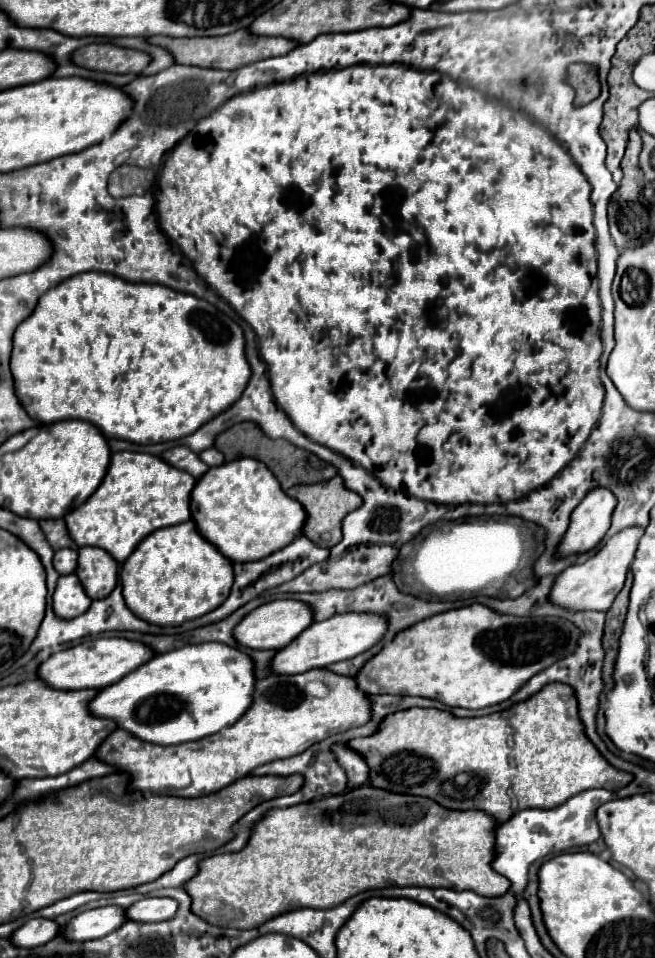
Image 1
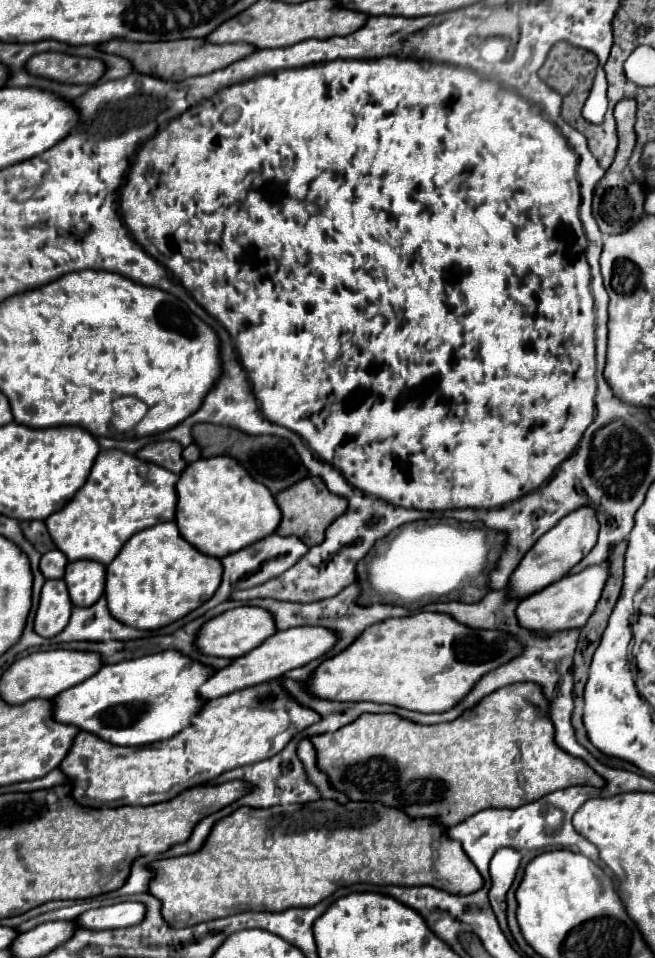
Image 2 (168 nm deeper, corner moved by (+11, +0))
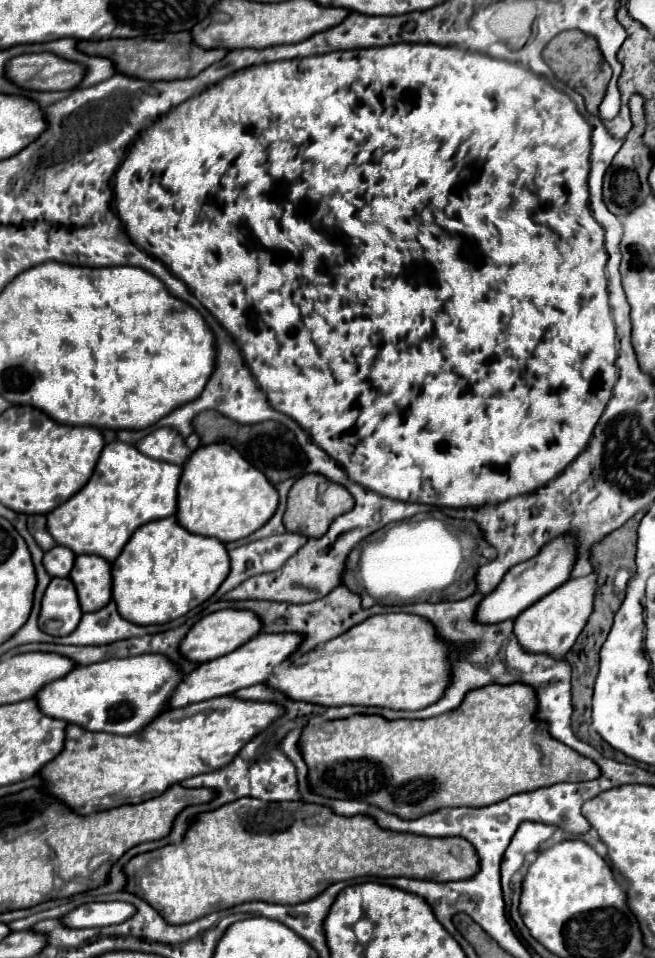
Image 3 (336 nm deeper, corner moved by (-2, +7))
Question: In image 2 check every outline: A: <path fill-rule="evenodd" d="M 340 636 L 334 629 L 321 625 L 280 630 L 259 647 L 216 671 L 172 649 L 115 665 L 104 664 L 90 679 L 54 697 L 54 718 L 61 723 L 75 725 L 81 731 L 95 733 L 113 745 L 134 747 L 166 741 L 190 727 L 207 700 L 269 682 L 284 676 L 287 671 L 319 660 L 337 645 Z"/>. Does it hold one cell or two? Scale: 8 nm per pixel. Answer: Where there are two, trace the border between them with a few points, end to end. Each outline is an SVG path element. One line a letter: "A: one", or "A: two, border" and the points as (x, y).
A: two, border (215, 671), (198, 688), (198, 695), (207, 699)

